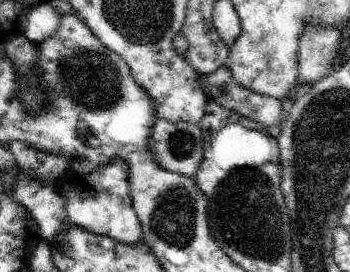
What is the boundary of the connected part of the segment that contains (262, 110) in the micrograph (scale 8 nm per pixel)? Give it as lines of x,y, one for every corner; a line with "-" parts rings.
225,64
211,75
199,74
197,77
207,95
208,101
215,100
231,111
236,111
249,119
260,121
265,127
280,125
283,117
281,100
253,93
233,79
229,67

